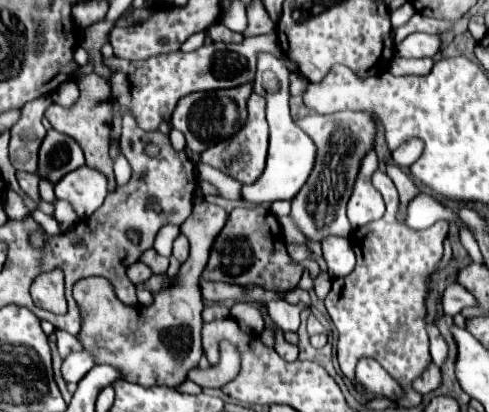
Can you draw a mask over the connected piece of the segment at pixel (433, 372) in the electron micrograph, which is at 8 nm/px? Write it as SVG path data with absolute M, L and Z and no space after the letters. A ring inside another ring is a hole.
M431 363L429 369L419 379L413 381L413 389L419 391L421 395L427 395L427 393L433 393L435 389L439 389L441 387L441 381L443 381L441 369L435 363Z

